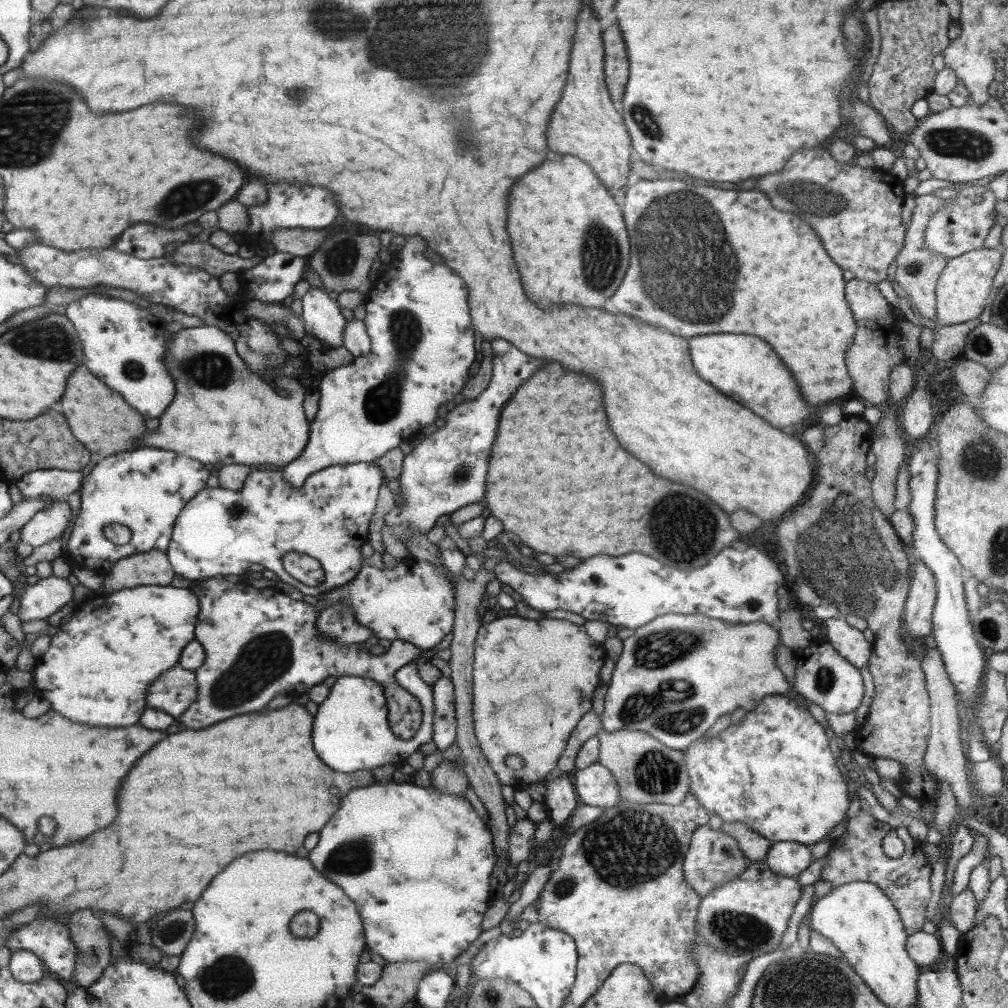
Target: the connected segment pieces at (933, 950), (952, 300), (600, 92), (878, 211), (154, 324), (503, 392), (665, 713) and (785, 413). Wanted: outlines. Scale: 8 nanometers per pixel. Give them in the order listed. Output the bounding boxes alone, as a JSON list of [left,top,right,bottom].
[[906,931,942,969],[933,247,1001,326],[548,2,631,197],[758,146,907,282],[64,296,176,420],[384,338,544,544],[601,613,790,750],[686,333,815,428]]

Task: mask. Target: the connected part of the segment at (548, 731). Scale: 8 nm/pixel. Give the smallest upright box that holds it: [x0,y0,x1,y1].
[473,613,608,789]

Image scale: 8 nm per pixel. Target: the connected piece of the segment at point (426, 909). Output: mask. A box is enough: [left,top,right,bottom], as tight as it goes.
[308,780,497,965]

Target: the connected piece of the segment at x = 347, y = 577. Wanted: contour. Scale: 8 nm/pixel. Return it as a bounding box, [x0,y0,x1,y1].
[165,462,385,595]

